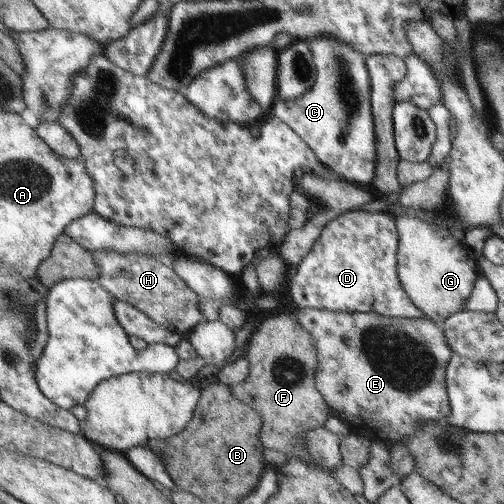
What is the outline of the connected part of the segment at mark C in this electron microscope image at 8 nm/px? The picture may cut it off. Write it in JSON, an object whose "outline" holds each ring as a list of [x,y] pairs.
{"outline":[[[316,37],[307,41],[311,46],[313,62],[317,68],[315,81],[299,97],[288,100],[276,98],[272,107],[273,114],[297,132],[326,168],[332,169],[340,178],[348,182],[372,188],[378,176],[380,158],[376,156],[378,136],[376,136],[372,110],[371,92],[374,88],[371,84],[371,75],[364,68],[367,56],[333,37]]]}

